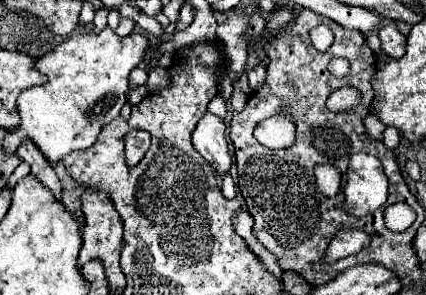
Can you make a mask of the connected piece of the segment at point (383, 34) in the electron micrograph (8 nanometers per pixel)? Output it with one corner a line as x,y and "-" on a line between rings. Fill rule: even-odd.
394,22
384,24
380,28
378,36
380,36
380,42
382,42
382,52
388,58
400,58
406,52
406,36
400,34
400,30

